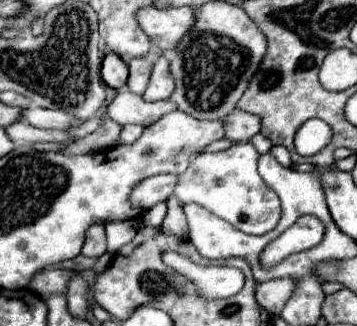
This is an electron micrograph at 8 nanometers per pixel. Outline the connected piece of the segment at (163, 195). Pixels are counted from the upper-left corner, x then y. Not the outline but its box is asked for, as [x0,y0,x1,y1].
[131,175,177,209]

